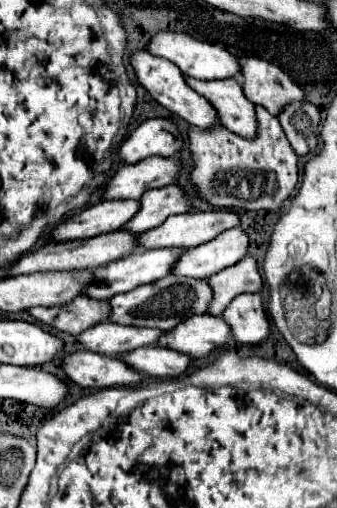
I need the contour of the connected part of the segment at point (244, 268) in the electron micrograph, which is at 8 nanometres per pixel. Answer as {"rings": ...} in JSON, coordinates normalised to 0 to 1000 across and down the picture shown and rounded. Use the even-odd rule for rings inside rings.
{"rings":[[[727,502],[709,518],[614,545],[614,557],[626,557],[626,573],[638,573],[638,589],[626,589],[620,612],[632,624],[650,624],[691,585],[715,577],[769,577],[780,565],[763,518],[745,502]]]}

